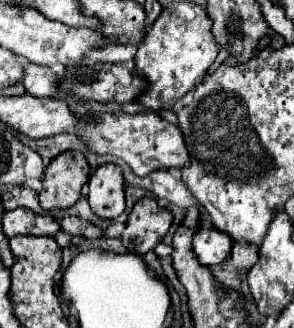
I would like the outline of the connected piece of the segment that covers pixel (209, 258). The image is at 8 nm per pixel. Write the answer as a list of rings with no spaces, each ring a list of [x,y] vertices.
[[[203,228],[195,234],[193,246],[201,264],[215,266],[229,256],[233,248],[233,240],[225,232],[219,232],[215,228]]]

